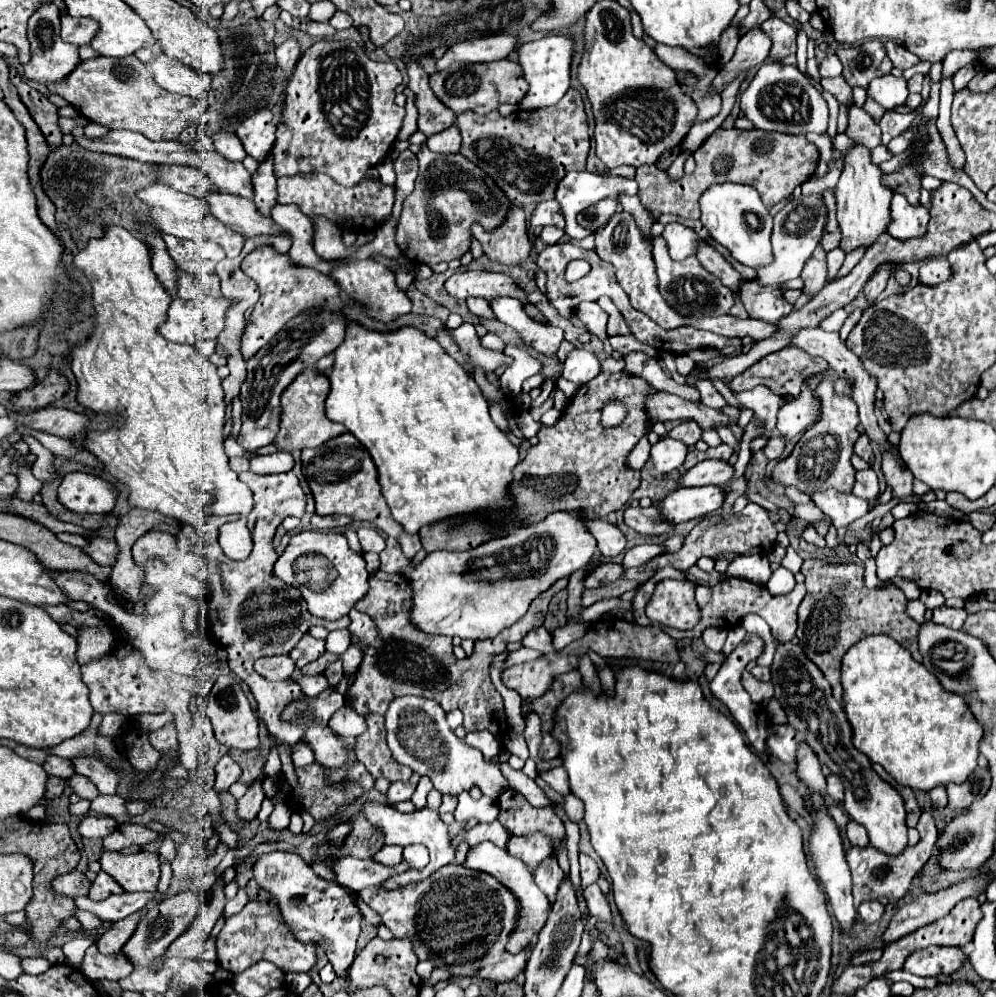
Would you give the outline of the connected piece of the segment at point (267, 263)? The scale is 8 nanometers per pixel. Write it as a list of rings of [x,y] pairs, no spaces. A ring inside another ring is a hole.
[[[263,247],[263,249],[257,249],[251,255],[247,255],[241,269],[261,289],[261,297],[259,297],[255,309],[251,311],[251,315],[247,315],[243,335],[241,335],[239,351],[245,359],[253,357],[263,345],[267,345],[271,341],[271,337],[277,335],[285,327],[285,323],[289,319],[293,319],[295,315],[299,315],[301,311],[325,305],[331,309],[343,309],[345,315],[349,315],[349,307],[343,305],[343,301],[339,297],[339,285],[331,277],[327,277],[315,269],[309,269],[309,267],[291,265],[289,257],[277,253],[273,247]]]

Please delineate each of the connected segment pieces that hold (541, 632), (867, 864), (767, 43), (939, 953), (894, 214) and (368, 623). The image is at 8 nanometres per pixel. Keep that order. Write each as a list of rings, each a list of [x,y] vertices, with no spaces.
[[[533,627],[523,639],[521,639],[523,647],[529,649],[537,649],[541,653],[551,653],[553,645],[551,645],[551,633],[545,627]]]
[[[923,811],[921,819],[919,819],[919,831],[921,831],[921,841],[915,847],[905,849],[897,857],[887,857],[885,853],[873,849],[871,845],[865,847],[865,849],[851,847],[847,851],[847,863],[849,863],[849,869],[851,869],[851,875],[853,875],[853,899],[855,899],[857,905],[863,899],[879,901],[883,905],[903,899],[903,895],[909,891],[909,885],[911,885],[913,877],[921,871],[921,867],[933,855],[933,845],[935,845],[935,839],[937,839],[937,827],[935,827],[935,819],[927,811]]]
[[[751,29],[747,35],[741,37],[733,59],[713,79],[713,87],[721,93],[725,89],[725,85],[731,83],[741,71],[751,71],[751,69],[759,67],[769,57],[771,45],[773,45],[771,39],[761,29]]]
[[[927,947],[923,951],[915,951],[907,957],[903,969],[919,975],[919,977],[937,977],[937,975],[953,975],[963,967],[967,955],[957,947]]]
[[[895,193],[891,201],[891,219],[893,221],[889,225],[889,235],[899,241],[907,241],[925,235],[929,223],[929,211],[923,205],[919,207],[909,205],[905,195]]]
[[[353,609],[353,611],[349,611],[349,617],[351,617],[349,631],[359,637],[359,645],[371,643],[377,637],[377,629],[373,625],[373,619],[369,619],[365,613]]]

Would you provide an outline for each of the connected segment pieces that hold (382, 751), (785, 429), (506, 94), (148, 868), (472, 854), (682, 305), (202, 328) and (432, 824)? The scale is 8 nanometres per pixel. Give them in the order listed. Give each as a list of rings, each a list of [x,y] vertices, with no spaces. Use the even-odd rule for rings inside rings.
[[[367,715],[365,719],[369,731],[357,737],[357,745],[355,745],[357,759],[375,779],[387,777],[389,781],[407,781],[413,775],[413,771],[393,761],[386,741],[385,717]]]
[[[805,379],[801,387],[801,395],[779,409],[777,415],[777,429],[785,439],[795,437],[797,433],[805,431],[817,417],[817,401],[813,401],[811,390]]]
[[[509,59],[493,61],[493,63],[467,63],[467,65],[453,65],[449,69],[443,69],[439,73],[431,75],[431,89],[439,97],[441,103],[445,103],[449,109],[453,109],[457,115],[465,111],[473,111],[477,115],[485,115],[489,111],[499,109],[503,103],[517,105],[529,85],[525,79],[521,79],[521,65]]]
[[[105,851],[101,853],[101,869],[117,879],[127,893],[155,891],[159,883],[159,857],[149,851],[139,851],[139,855]]]
[[[481,843],[473,849],[469,849],[465,867],[473,869],[473,871],[483,871],[483,873],[495,877],[499,883],[503,883],[503,887],[513,891],[513,895],[517,897],[517,903],[521,903],[521,923],[517,923],[517,931],[513,931],[513,939],[509,939],[509,943],[505,947],[509,947],[509,951],[517,953],[517,951],[525,951],[525,947],[533,945],[537,941],[537,935],[539,935],[547,915],[549,915],[551,903],[549,903],[549,897],[535,885],[533,873],[529,871],[529,867],[521,859],[509,855],[507,849],[501,849],[493,843]]]
[[[661,235],[653,239],[653,257],[655,257],[655,263],[657,263],[657,275],[659,275],[661,295],[681,315],[703,317],[703,315],[729,313],[729,307],[733,307],[733,303],[735,303],[735,295],[715,275],[711,275],[709,271],[705,271],[695,257],[689,257],[685,261],[673,261],[669,257],[667,243],[665,243],[665,239]]]
[[[175,297],[159,333],[173,343],[187,345],[195,345],[201,339],[217,339],[225,327],[227,309],[229,301],[225,297],[203,297],[197,301],[183,301]]]
[[[371,803],[371,805],[365,805],[365,815],[367,819],[377,825],[383,835],[385,835],[385,843],[389,845],[401,845],[401,847],[407,847],[407,845],[413,845],[413,843],[421,843],[429,849],[431,853],[431,861],[429,861],[429,871],[427,867],[425,869],[411,869],[407,873],[401,873],[401,875],[395,875],[391,879],[387,879],[383,883],[383,887],[387,889],[397,889],[401,885],[409,885],[409,879],[413,877],[413,881],[421,881],[421,879],[427,879],[427,875],[433,875],[433,871],[441,869],[443,865],[449,865],[453,859],[455,859],[455,847],[451,845],[451,837],[449,837],[449,827],[439,819],[439,813],[437,811],[431,811],[431,809],[417,809],[415,813],[399,813],[395,807],[389,807],[389,805],[381,805],[381,803]]]

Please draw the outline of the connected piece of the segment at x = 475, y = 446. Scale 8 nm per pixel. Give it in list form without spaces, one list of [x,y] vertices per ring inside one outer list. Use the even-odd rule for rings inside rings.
[[[349,323],[347,337],[345,337],[343,345],[335,349],[335,367],[329,375],[329,381],[331,381],[331,393],[325,401],[327,417],[331,421],[343,423],[347,427],[347,431],[353,433],[367,447],[367,451],[377,467],[377,479],[381,483],[381,491],[383,491],[383,497],[391,509],[391,515],[397,523],[403,525],[403,529],[407,533],[417,533],[419,527],[429,525],[429,523],[437,523],[441,519],[449,519],[453,515],[467,515],[467,513],[477,513],[477,511],[501,513],[499,521],[507,523],[509,513],[515,507],[513,497],[509,493],[509,483],[513,481],[513,469],[519,463],[519,451],[507,439],[507,435],[503,431],[499,431],[499,427],[493,423],[493,419],[489,415],[489,405],[483,399],[479,385],[463,371],[463,367],[451,355],[447,355],[447,351],[435,339],[429,339],[423,331],[419,331],[415,327],[403,327],[395,333],[377,333],[377,331],[367,331],[357,323]]]

